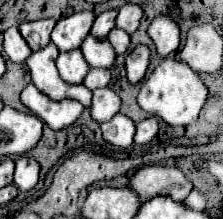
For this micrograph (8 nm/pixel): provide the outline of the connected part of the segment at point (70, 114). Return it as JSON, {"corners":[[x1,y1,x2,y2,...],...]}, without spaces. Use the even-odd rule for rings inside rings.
{"corners":[[33,84,21,92,21,102,53,130,67,128,83,112,83,104,77,100,47,100,47,96,43,96,43,92,39,92]]}

